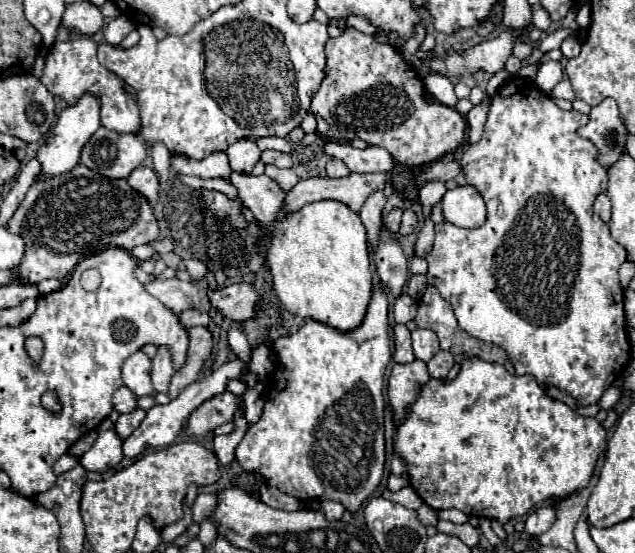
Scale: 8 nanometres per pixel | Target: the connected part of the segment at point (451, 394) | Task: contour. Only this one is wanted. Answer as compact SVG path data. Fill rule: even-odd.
M465 359L461 363L461 371L453 381L443 381L443 379L429 379L423 387L417 399L407 407L407 417L405 421L397 427L395 435L395 455L399 455L405 465L407 465L407 477L411 487L417 491L417 495L435 511L441 509L459 509L465 515L475 515L475 517L487 517L487 519L497 519L501 523L507 523L513 517L523 517L527 515L537 503L547 501L547 499L561 499L567 497L579 489L585 489L589 485L589 479L593 475L593 469L597 465L597 459L601 451L605 449L607 443L607 433L603 425L595 417L581 417L577 411L567 407L563 401L551 399L535 381L531 375L511 375L503 365L499 363L489 363L483 359Z

